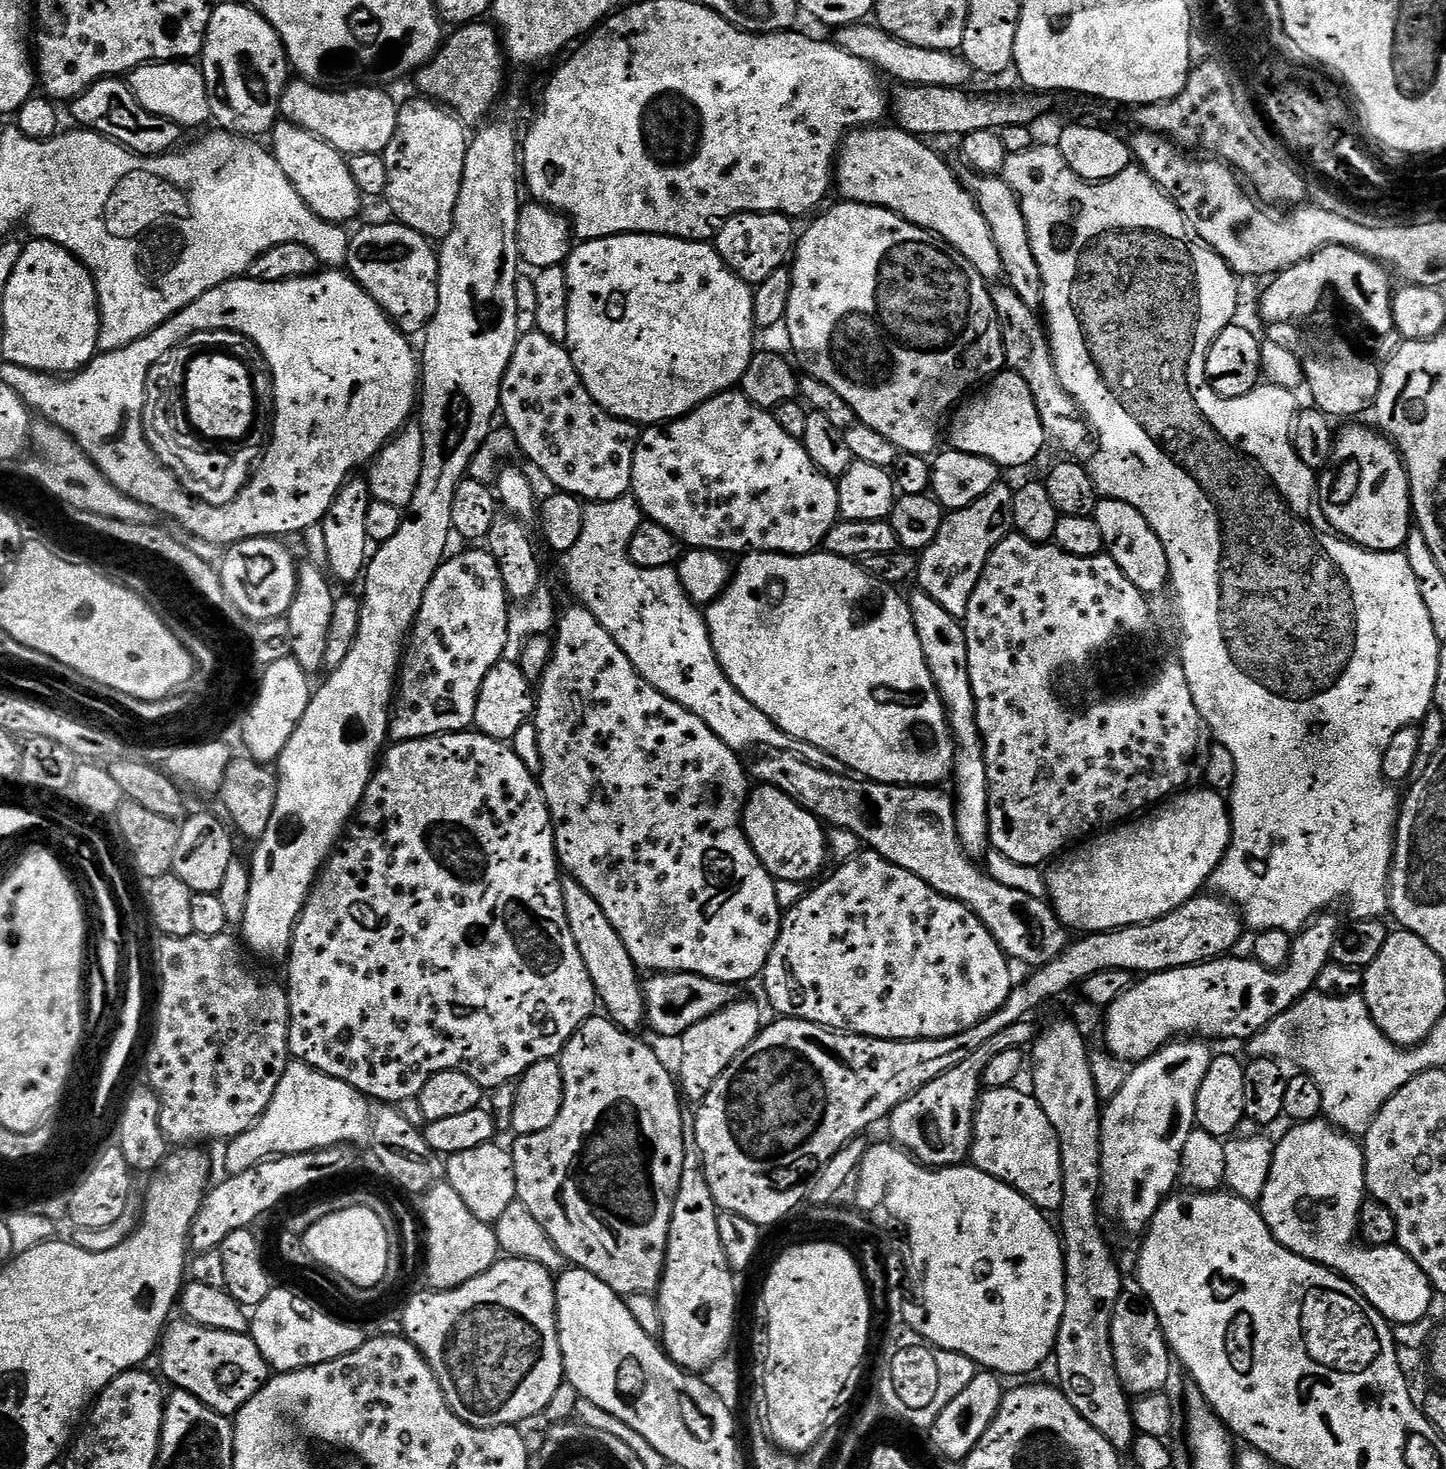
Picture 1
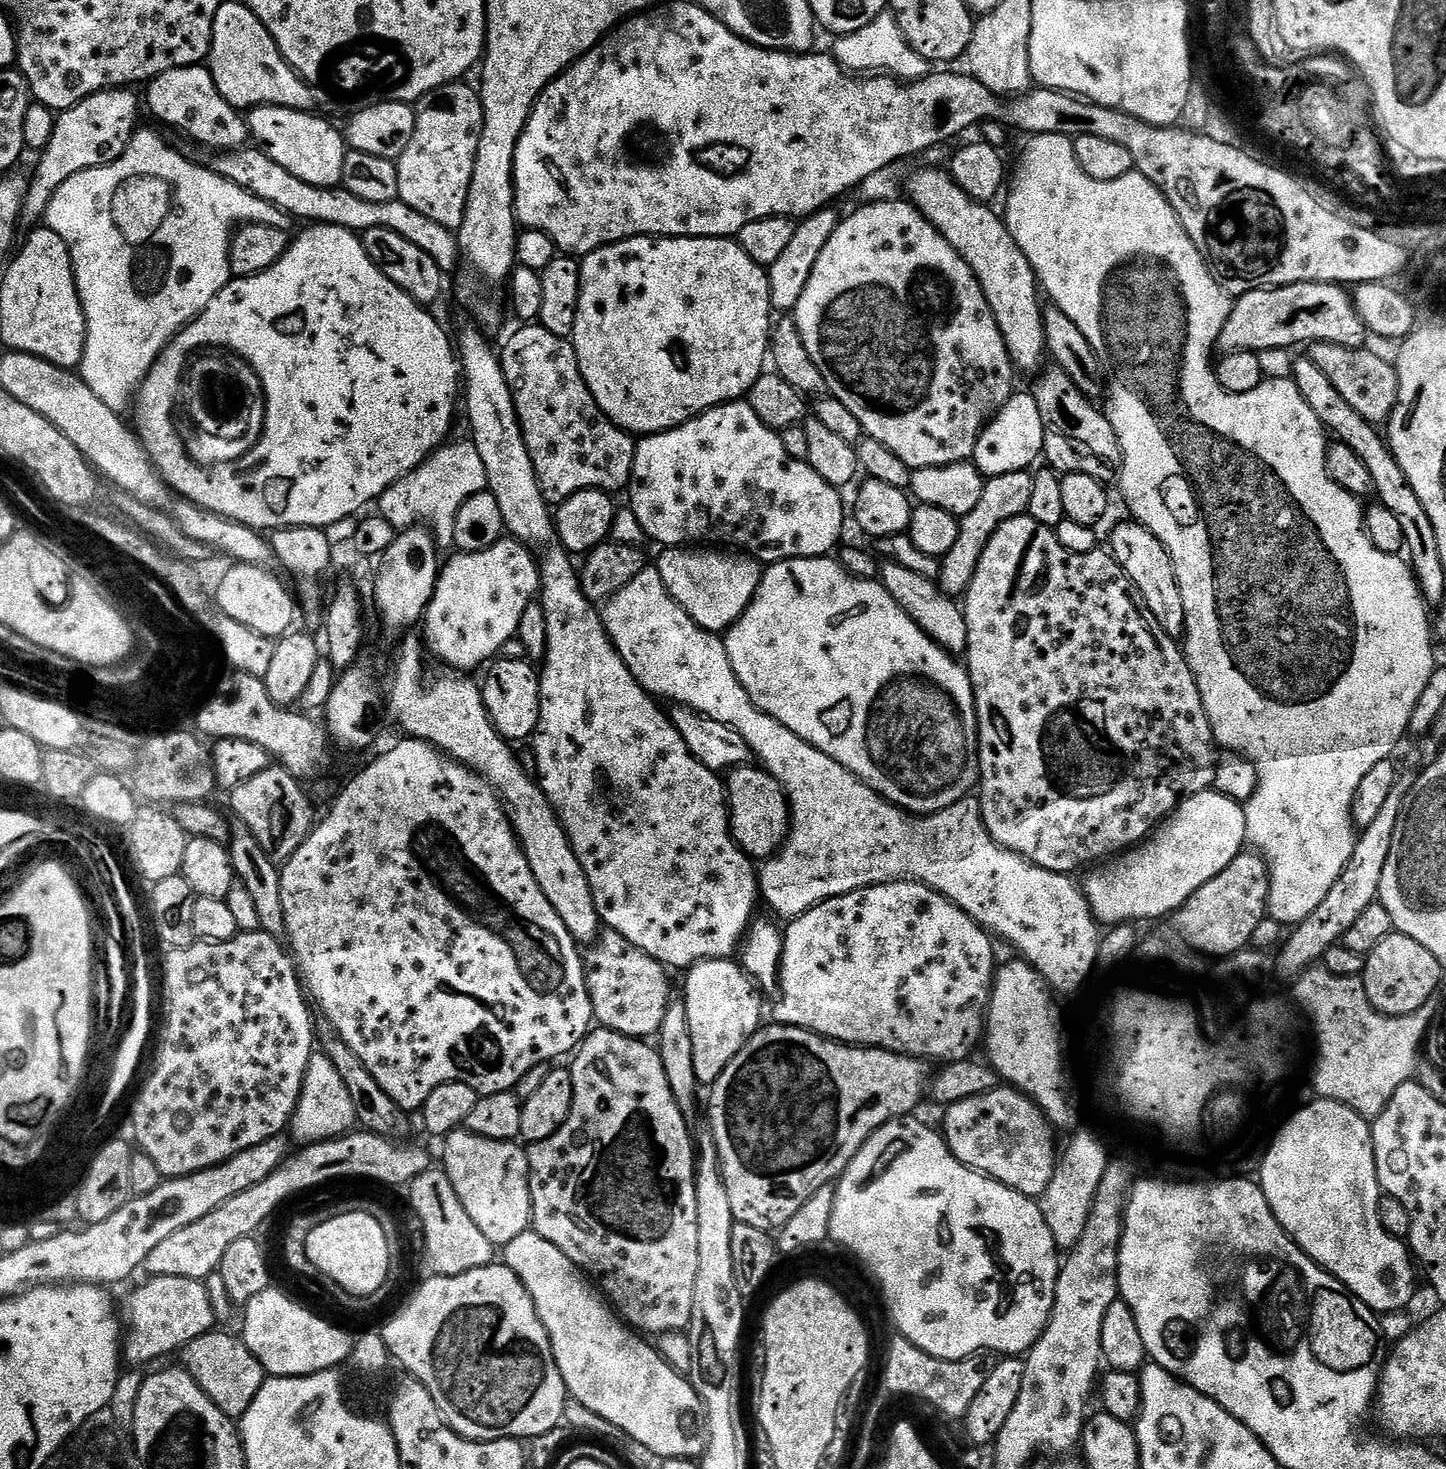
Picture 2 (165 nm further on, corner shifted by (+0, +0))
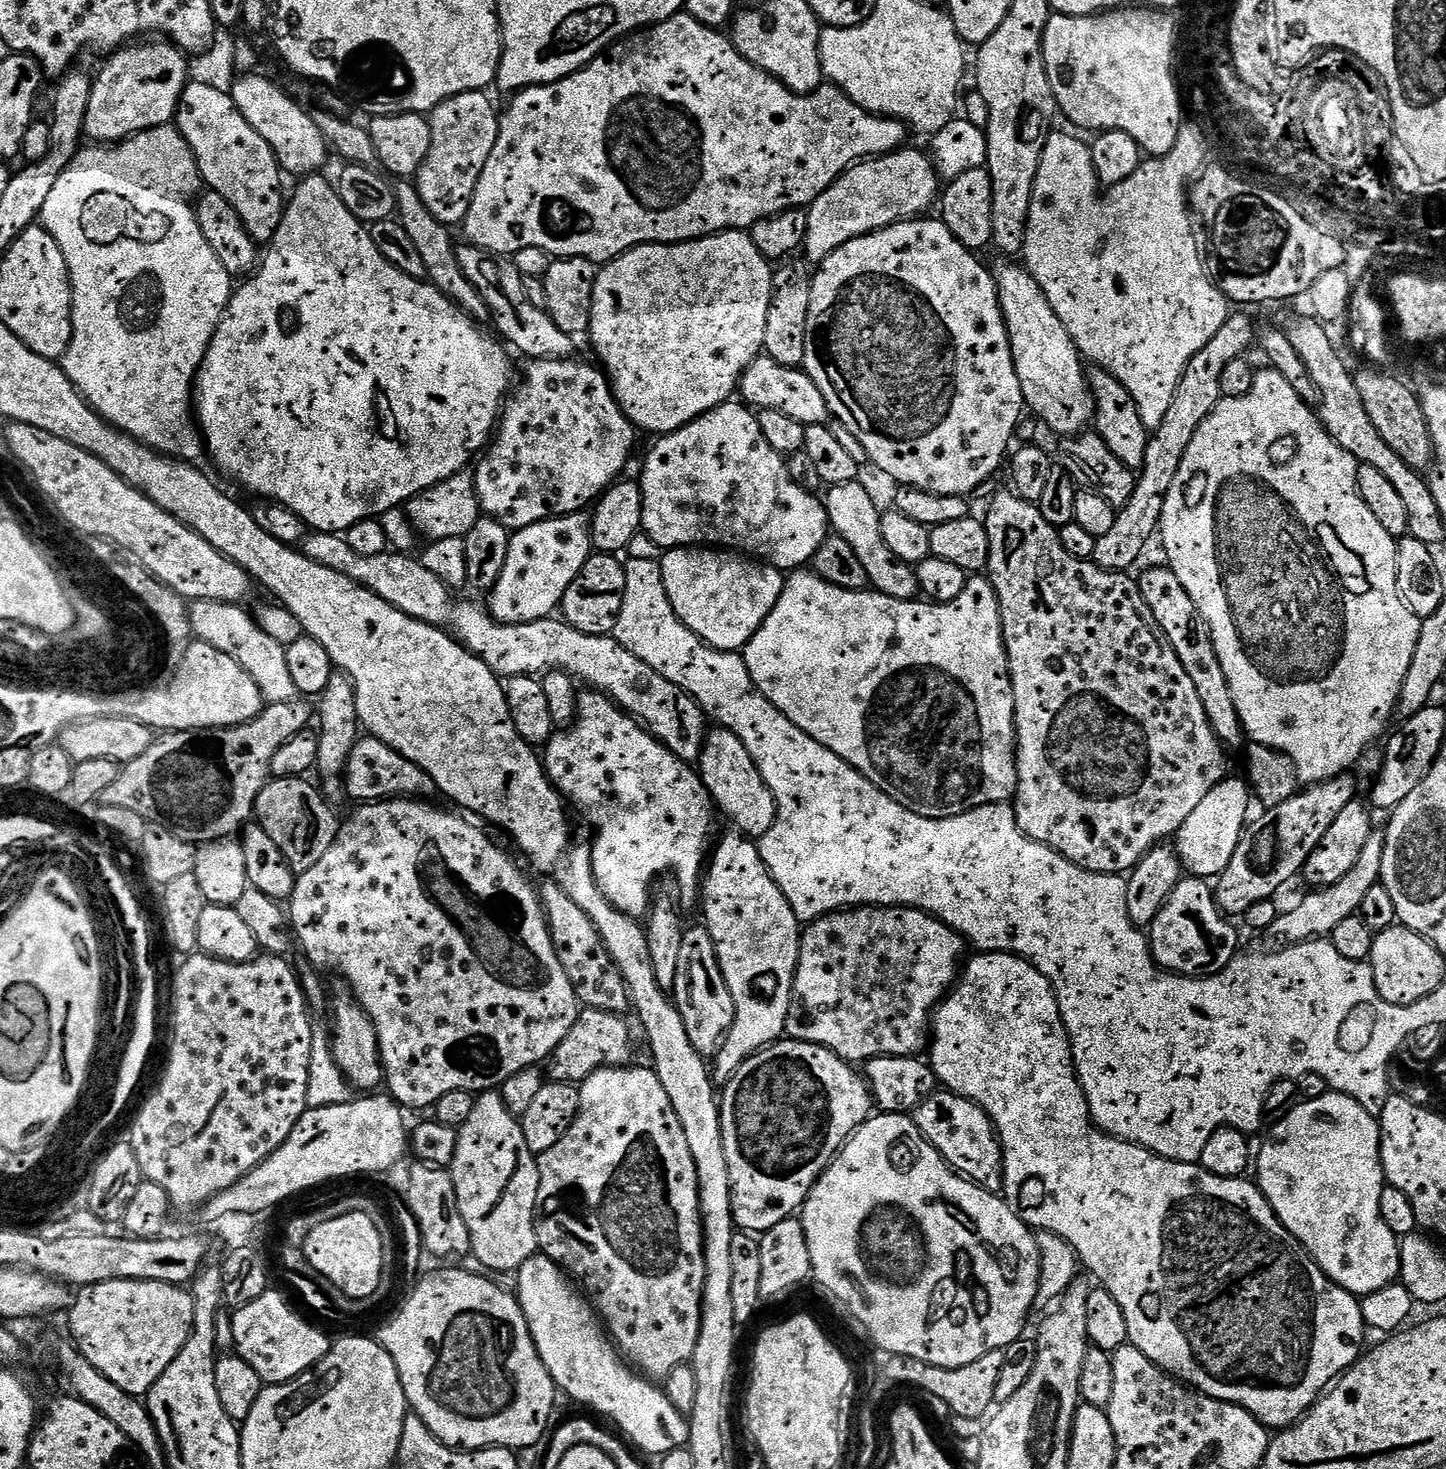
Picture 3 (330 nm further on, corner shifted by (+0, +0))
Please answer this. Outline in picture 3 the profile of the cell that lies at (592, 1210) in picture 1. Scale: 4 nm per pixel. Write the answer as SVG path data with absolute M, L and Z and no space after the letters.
M632 1067L599 1068L597 1072L585 1078L579 1085L580 1109L570 1126L570 1130L566 1130L564 1137L558 1142L554 1142L554 1146L550 1146L550 1150L539 1153L536 1161L540 1175L536 1242L539 1251L564 1269L573 1281L579 1282L581 1285L584 1283L588 1287L587 1299L594 1305L603 1327L614 1341L617 1349L645 1377L663 1378L670 1374L670 1370L689 1363L694 1354L694 1346L698 1346L700 1315L702 1314L704 1287L706 1286L704 1222L700 1219L698 1170L694 1166L694 1157L690 1154L690 1145L686 1142L686 1134L682 1131L682 1122L678 1122L678 1114L674 1114L674 1106L670 1106L670 1097L666 1095L666 1090L662 1087L658 1074L651 1067Z

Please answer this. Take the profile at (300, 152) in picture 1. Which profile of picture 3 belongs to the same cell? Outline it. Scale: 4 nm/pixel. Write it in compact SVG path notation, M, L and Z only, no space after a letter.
M241 75L232 85L230 95L234 106L238 106L242 118L266 138L285 173L293 172L296 178L319 173L330 157L330 149L322 130L318 130L315 115L311 111L308 113L298 101L291 100L274 81L256 75Z

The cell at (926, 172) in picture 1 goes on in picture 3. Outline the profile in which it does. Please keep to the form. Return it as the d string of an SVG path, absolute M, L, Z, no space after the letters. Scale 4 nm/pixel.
M1000 258L996 265L991 265L990 271L996 280L1000 309L1008 328L1014 366L1027 411L1033 412L1041 425L1044 423L1063 438L1083 433L1093 423L1096 407L1088 389L1085 361L1066 326L1062 326L1042 286L1038 286L1023 263Z

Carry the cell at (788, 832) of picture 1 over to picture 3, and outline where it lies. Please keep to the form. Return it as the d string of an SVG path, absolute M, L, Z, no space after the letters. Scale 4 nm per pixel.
M713 727L704 737L704 748L700 751L698 771L700 781L712 796L712 803L737 824L737 829L748 834L763 834L776 820L776 799L766 786L750 750L742 746L742 738L729 728Z

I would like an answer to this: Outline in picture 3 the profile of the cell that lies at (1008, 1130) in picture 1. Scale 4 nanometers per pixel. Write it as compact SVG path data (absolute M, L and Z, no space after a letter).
M937 1090L923 1100L914 1113L914 1119L918 1130L955 1172L988 1192L1003 1193L1004 1155L996 1127L985 1108L954 1092Z

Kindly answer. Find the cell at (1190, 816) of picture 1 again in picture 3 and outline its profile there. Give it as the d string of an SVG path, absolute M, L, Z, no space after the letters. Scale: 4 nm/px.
M1225 778L1218 786L1214 786L1194 809L1194 814L1190 814L1190 818L1186 818L1186 822L1182 822L1177 830L1174 851L1185 873L1201 878L1219 878L1226 866L1230 866L1230 858L1234 858L1234 850L1244 835L1249 819L1250 788L1243 779L1240 780Z

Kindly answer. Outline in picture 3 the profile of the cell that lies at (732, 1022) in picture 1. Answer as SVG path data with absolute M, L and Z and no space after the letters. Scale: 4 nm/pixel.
M689 927L685 931L678 957L678 978L674 978L671 995L678 1014L682 1014L682 1026L686 1026L686 1035L694 1050L705 1058L715 1057L734 1022L734 998L726 986L726 978L716 957L716 947L707 928Z

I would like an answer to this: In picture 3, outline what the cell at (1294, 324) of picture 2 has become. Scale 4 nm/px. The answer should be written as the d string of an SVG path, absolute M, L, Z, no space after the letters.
M1233 311L1226 323L1221 328L1217 328L1214 338L1210 338L1210 342L1206 342L1206 346L1202 346L1202 350L1198 350L1198 354L1194 354L1194 358L1190 358L1190 362L1178 382L1178 390L1174 390L1174 398L1170 402L1170 410L1166 410L1166 418L1162 418L1160 425L1151 433L1146 446L1144 465L1138 469L1134 494L1130 494L1130 502L1125 508L1117 511L1114 526L1111 527L1108 533L1096 537L1092 560L1099 568L1105 568L1111 572L1128 572L1132 570L1132 567L1139 562L1144 547L1151 540L1154 540L1157 535L1160 519L1162 518L1162 506L1166 502L1166 494L1170 494L1170 485L1174 483L1174 474L1178 474L1178 466L1182 466L1182 458L1186 454L1198 426L1202 426L1204 419L1211 414L1222 399L1218 387L1222 378L1222 370L1226 370L1226 366L1230 366L1230 362L1234 362L1236 356L1243 356L1245 348L1253 347L1252 320L1244 312L1247 311Z

